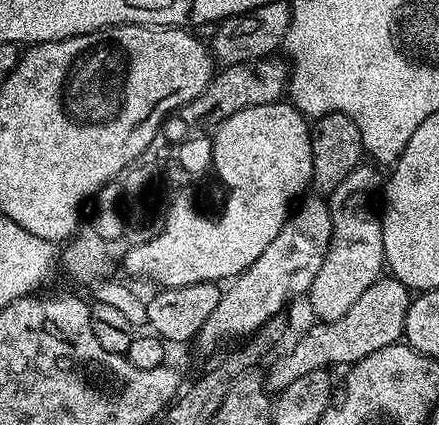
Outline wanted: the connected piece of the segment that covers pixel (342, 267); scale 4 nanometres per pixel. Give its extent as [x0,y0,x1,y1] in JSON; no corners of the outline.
[307,162,386,322]

